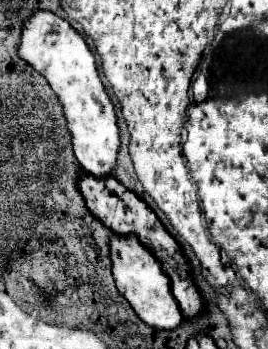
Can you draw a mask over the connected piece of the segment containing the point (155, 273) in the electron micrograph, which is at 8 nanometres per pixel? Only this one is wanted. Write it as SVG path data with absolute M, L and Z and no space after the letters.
M112 235L110 237L110 261L112 261L112 275L120 295L132 305L136 315L154 329L176 329L182 321L182 313L178 301L172 295L170 281L162 275L162 267L158 267L156 259L138 243L134 235Z

